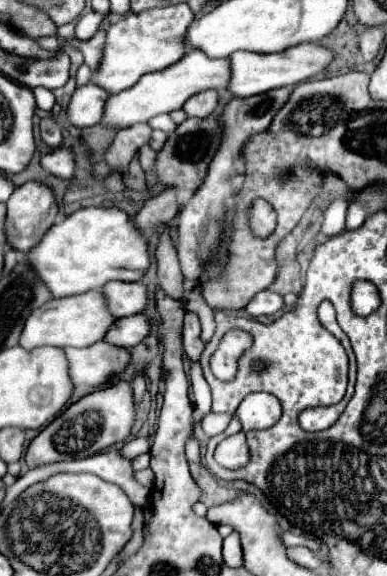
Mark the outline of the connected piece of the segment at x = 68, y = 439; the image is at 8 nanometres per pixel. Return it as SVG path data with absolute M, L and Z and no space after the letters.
M119 381L103 391L91 393L77 403L73 403L69 409L65 409L59 417L55 417L29 445L25 461L29 469L41 467L45 463L53 461L73 461L81 457L95 455L107 447L113 447L115 443L125 441L129 437L129 431L135 421L135 403L133 403L133 391L129 383Z

